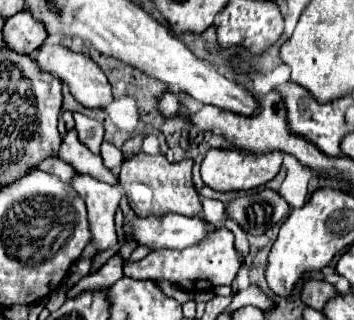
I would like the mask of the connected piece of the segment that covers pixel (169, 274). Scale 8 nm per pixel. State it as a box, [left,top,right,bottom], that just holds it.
[124,228,240,292]

